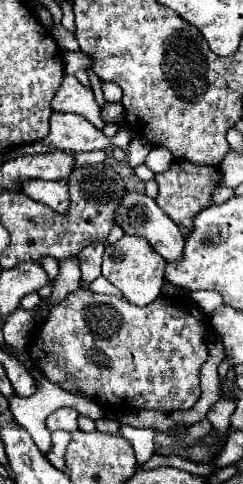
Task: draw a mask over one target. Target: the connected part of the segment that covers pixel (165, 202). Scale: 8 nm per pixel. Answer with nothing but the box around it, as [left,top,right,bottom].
[155,159,219,229]

